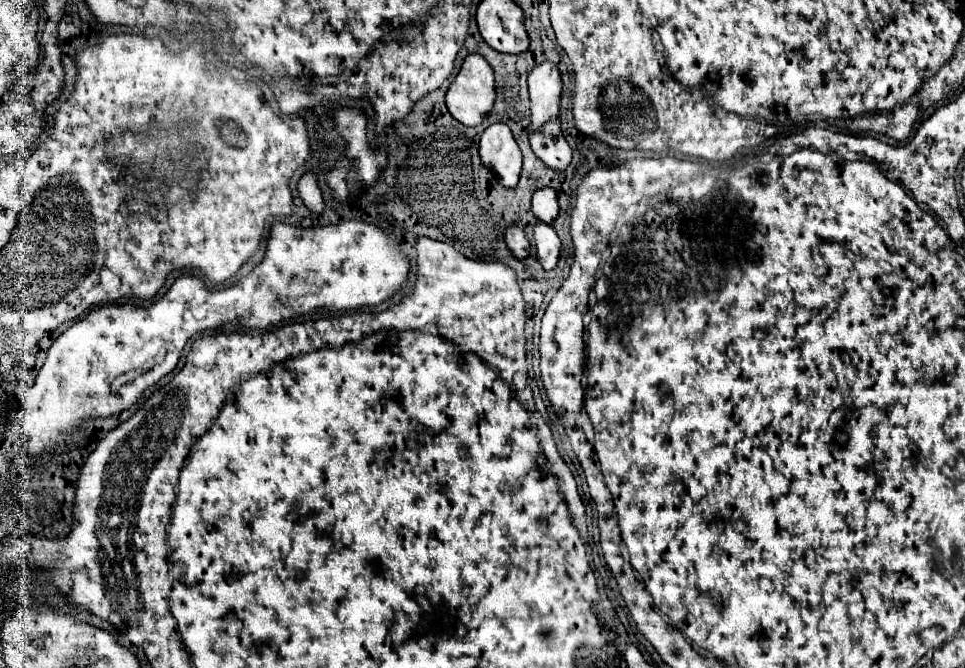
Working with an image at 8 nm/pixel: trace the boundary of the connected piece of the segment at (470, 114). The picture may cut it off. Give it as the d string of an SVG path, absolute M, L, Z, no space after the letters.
M477 53L467 55L461 71L449 85L445 103L449 113L467 127L477 127L489 115L495 101L491 65Z

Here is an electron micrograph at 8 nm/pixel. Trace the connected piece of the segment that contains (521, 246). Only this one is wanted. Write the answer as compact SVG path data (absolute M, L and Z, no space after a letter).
M511 225L507 231L505 231L505 243L507 247L511 249L511 253L523 261L527 257L527 251L529 251L529 241L523 233L523 229L519 229L519 225Z

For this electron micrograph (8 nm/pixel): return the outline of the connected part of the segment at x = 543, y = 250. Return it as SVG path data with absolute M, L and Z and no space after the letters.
M537 223L533 229L533 239L537 245L537 259L543 269L553 269L557 265L561 241L551 225Z

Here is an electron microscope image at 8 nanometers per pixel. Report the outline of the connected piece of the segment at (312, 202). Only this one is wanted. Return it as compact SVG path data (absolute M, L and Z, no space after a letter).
M307 173L307 175L301 177L301 181L299 181L299 195L301 195L303 203L311 211L315 211L315 213L321 213L323 211L323 197L321 197L321 191L317 187L315 175Z

